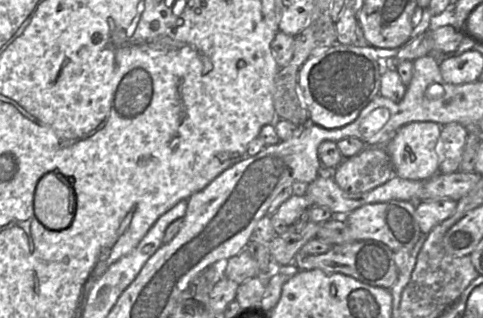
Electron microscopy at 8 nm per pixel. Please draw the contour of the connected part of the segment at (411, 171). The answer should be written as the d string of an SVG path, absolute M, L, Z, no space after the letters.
M431 121L402 126L386 145L394 174L426 181L438 173L440 131L441 125Z

